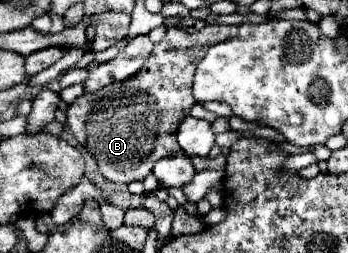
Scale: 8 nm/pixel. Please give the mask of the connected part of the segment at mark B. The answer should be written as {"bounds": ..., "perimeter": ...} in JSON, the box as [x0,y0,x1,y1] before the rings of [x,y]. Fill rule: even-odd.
{"bounds":[67,22,237,184],"perimeter":[[[181,22],[167,28],[165,38],[153,46],[149,60],[143,68],[127,78],[115,80],[93,94],[83,94],[75,98],[67,108],[67,126],[77,140],[79,150],[87,150],[99,164],[101,174],[117,184],[129,184],[133,180],[143,180],[153,164],[167,156],[177,156],[183,150],[175,140],[179,124],[189,116],[195,98],[191,94],[191,80],[197,64],[209,46],[223,42],[237,34],[237,26],[207,24],[199,32],[185,32]],[[183,42],[207,42],[189,44],[185,50],[173,48],[173,44]]]}

